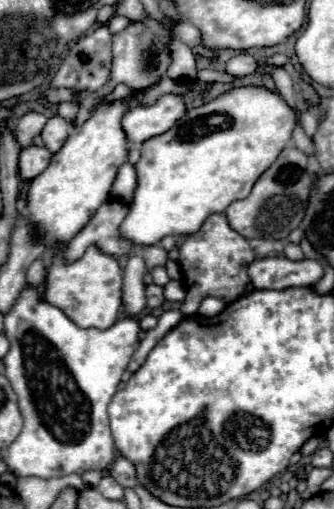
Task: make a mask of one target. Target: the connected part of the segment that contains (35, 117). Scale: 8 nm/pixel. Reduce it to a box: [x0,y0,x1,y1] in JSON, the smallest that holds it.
[16,110,46,148]

